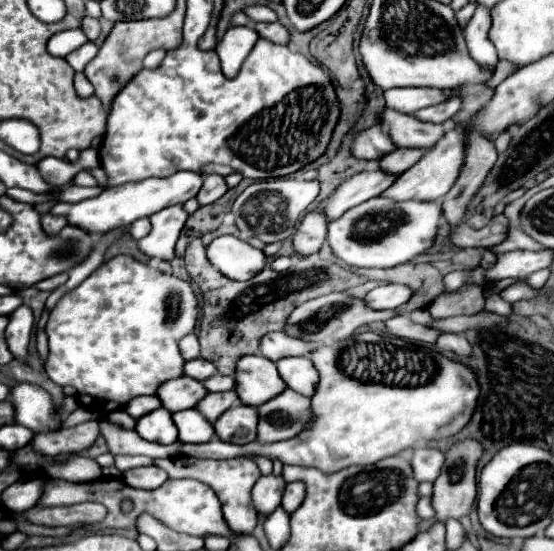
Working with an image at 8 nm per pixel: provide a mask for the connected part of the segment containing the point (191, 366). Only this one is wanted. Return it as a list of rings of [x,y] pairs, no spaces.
[[[192,359],[192,361],[186,361],[186,363],[184,363],[184,375],[192,377],[192,379],[204,381],[206,377],[210,377],[210,375],[214,375],[214,373],[216,373],[216,367],[214,367],[210,361]]]

